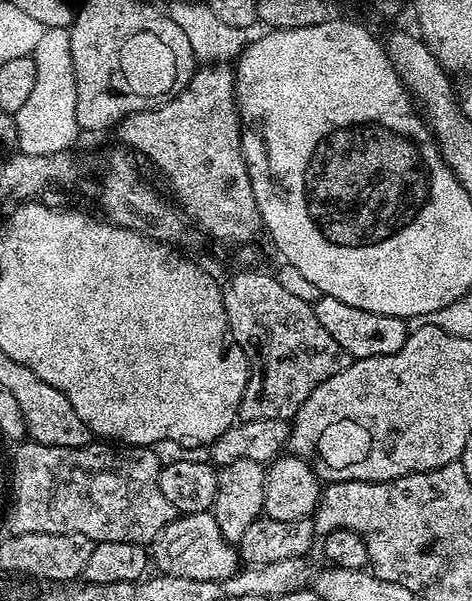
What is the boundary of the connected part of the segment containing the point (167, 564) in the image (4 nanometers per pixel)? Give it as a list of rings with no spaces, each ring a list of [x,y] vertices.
[[[213,511],[179,515],[152,542],[152,564],[159,573],[200,581],[226,580],[240,571],[237,547],[224,538]]]

